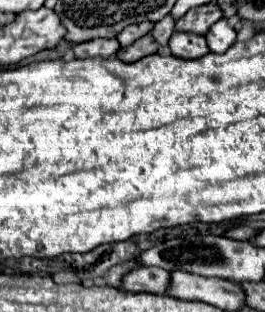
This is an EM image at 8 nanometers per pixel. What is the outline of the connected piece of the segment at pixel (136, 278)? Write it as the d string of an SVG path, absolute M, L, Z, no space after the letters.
M140 266L124 276L122 288L128 292L164 294L170 288L170 272L154 266Z

